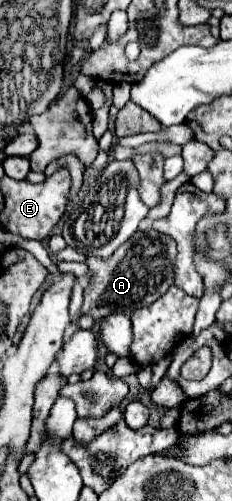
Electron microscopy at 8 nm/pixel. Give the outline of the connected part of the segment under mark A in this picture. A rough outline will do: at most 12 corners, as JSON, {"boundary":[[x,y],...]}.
{"boundary":[[137,231],[93,279],[79,315],[131,313],[173,285],[177,243]]}

